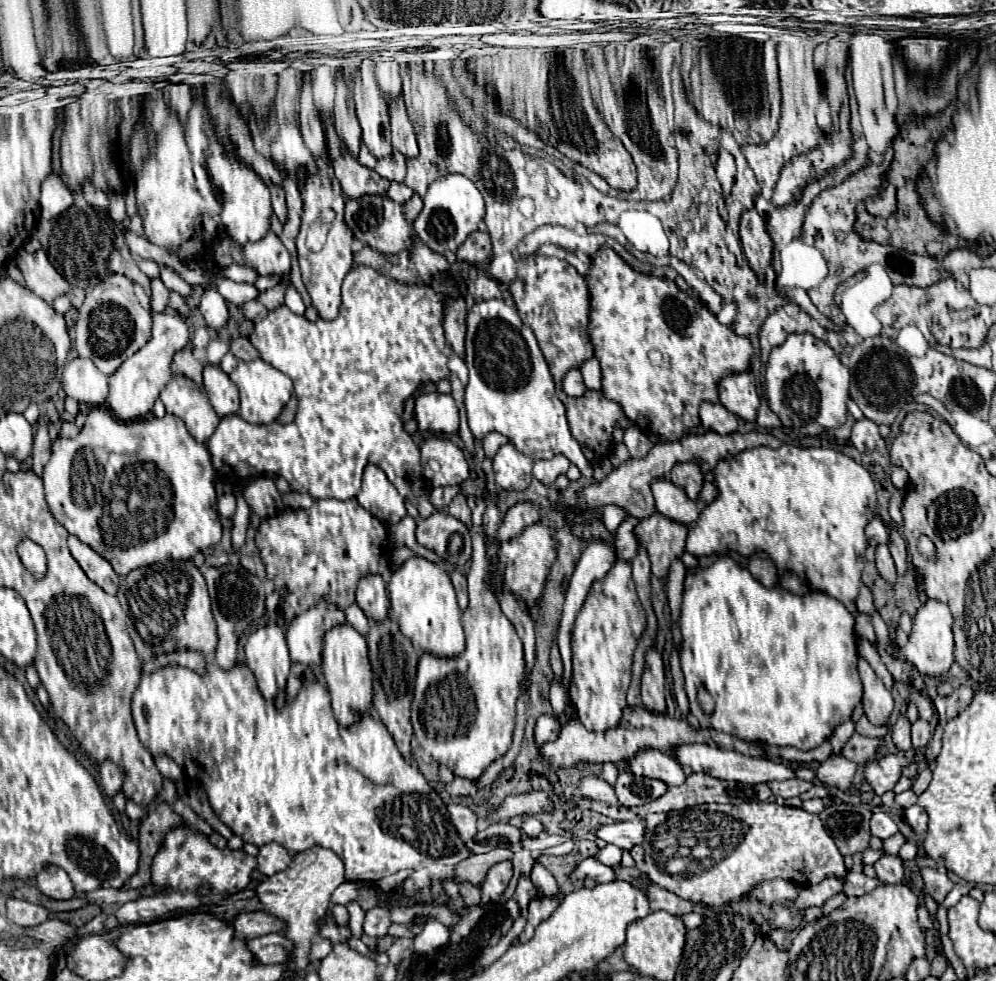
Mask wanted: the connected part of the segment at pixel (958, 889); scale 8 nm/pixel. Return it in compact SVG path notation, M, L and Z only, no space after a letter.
M956 884L951 892L949 892L949 894L946 896L942 905L945 906L947 909L950 906L954 906L961 899L963 894L968 895L969 891L970 888L967 885Z

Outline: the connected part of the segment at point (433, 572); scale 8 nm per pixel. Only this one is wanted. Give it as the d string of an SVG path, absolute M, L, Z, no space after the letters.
M413 556L393 572L387 592L391 600L391 614L395 616L401 634L405 634L415 648L441 658L455 658L461 650L465 650L461 608L457 606L455 590L447 572L439 570L425 558Z

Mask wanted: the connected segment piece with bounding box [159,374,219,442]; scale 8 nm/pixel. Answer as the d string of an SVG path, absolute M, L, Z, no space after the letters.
M175 374L161 390L161 402L167 412L181 418L197 442L207 442L215 432L219 418L213 412L203 390L187 376Z

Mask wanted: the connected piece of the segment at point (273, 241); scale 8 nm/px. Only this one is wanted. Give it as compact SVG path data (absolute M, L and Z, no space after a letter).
M269 232L265 238L257 242L247 242L243 246L243 256L251 268L255 268L261 276L267 274L289 274L291 258L283 242L277 234Z

